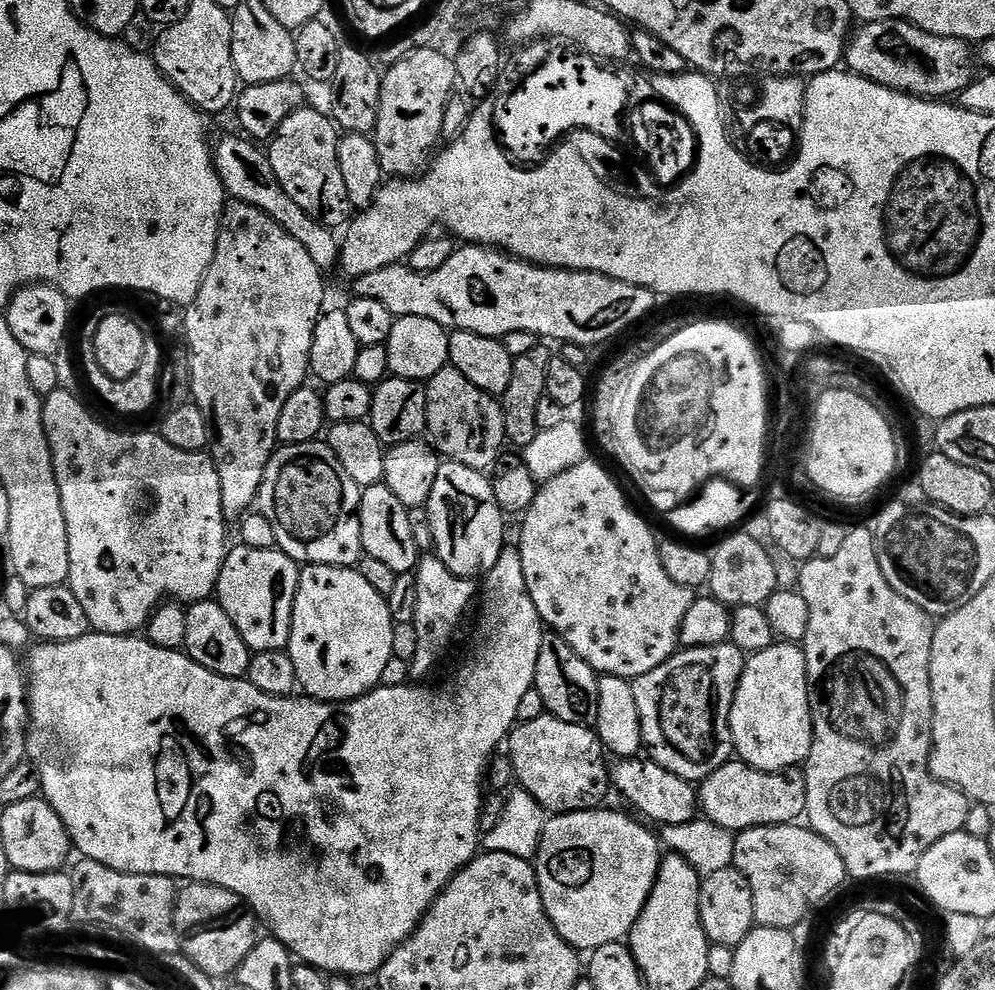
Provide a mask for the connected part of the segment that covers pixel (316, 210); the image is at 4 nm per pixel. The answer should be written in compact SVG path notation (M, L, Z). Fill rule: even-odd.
M305 106L296 112L291 112L278 126L278 130L272 136L270 143L267 145L268 161L270 166L274 166L274 174L278 174L278 182L310 218L319 220L325 228L333 230L339 229L340 223L343 225L349 219L350 205L346 198L346 182L342 178L342 170L338 166L338 142L341 133L338 131L336 121L331 115L319 112L316 108Z

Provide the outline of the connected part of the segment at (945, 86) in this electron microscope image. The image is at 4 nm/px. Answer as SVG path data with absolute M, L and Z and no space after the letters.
M882 20L861 23L851 33L843 63L855 76L873 80L895 92L940 100L959 97L972 85L972 60L974 64L974 48L967 40L942 38L902 20Z

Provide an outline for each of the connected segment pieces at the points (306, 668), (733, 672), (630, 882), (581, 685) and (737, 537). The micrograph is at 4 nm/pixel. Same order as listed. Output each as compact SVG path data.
M325 564L301 567L286 651L294 662L297 685L311 699L357 700L371 692L380 684L393 650L394 624L387 599L359 570Z
M731 642L684 648L662 662L658 670L650 670L650 674L634 681L643 747L670 774L699 782L733 759L730 710L745 659L746 654Z
M608 807L562 812L545 819L544 833L534 857L538 890L550 922L566 943L584 954L598 946L621 943L631 933L650 898L650 890L654 890L662 859L660 837L647 823Z
M549 631L542 642L542 650L538 650L538 670L536 671L535 688L542 694L545 709L551 715L562 718L562 722L595 725L598 718L598 696L600 676L574 650L570 650L568 643L557 632Z
M733 531L733 536L725 535L716 549L711 549L712 565L707 587L711 595L721 603L732 608L742 606L763 606L778 591L774 578L774 562L770 562L767 547L759 544L752 536L744 532Z

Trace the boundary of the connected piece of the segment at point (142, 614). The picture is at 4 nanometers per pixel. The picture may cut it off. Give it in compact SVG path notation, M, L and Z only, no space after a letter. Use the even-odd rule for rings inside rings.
M61 390L50 394L49 396L43 397L44 401L44 429L46 430L46 438L48 439L48 445L50 446L50 454L52 455L52 465L56 471L56 477L58 478L58 490L59 496L62 498L62 512L66 519L67 528L67 553L70 554L70 574L68 575L67 587L70 588L71 592L77 598L78 602L82 605L82 610L85 611L88 618L88 624L91 629L94 629L97 633L106 636L130 636L139 632L136 632L147 625L149 618L156 612L156 609L161 604L165 603L169 598L173 601L179 602L184 606L191 606L199 602L200 600L207 600L216 591L216 583L218 578L222 574L222 566L224 565L224 559L227 558L230 551L230 543L228 544L228 528L229 525L226 523L224 518L224 511L222 510L222 486L218 482L218 470L214 466L211 455L207 451L202 452L187 452L186 450L178 450L178 446L170 446L170 442L166 442L163 436L157 434L155 431L152 432L136 432L131 436L128 432L115 432L112 428L107 428L104 424L99 424L74 397L71 396L67 390Z

